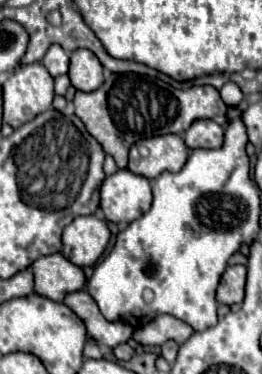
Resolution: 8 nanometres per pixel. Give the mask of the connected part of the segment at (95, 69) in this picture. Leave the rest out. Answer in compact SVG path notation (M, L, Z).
M76 49L70 55L70 81L80 91L96 91L104 83L102 65L90 49Z

